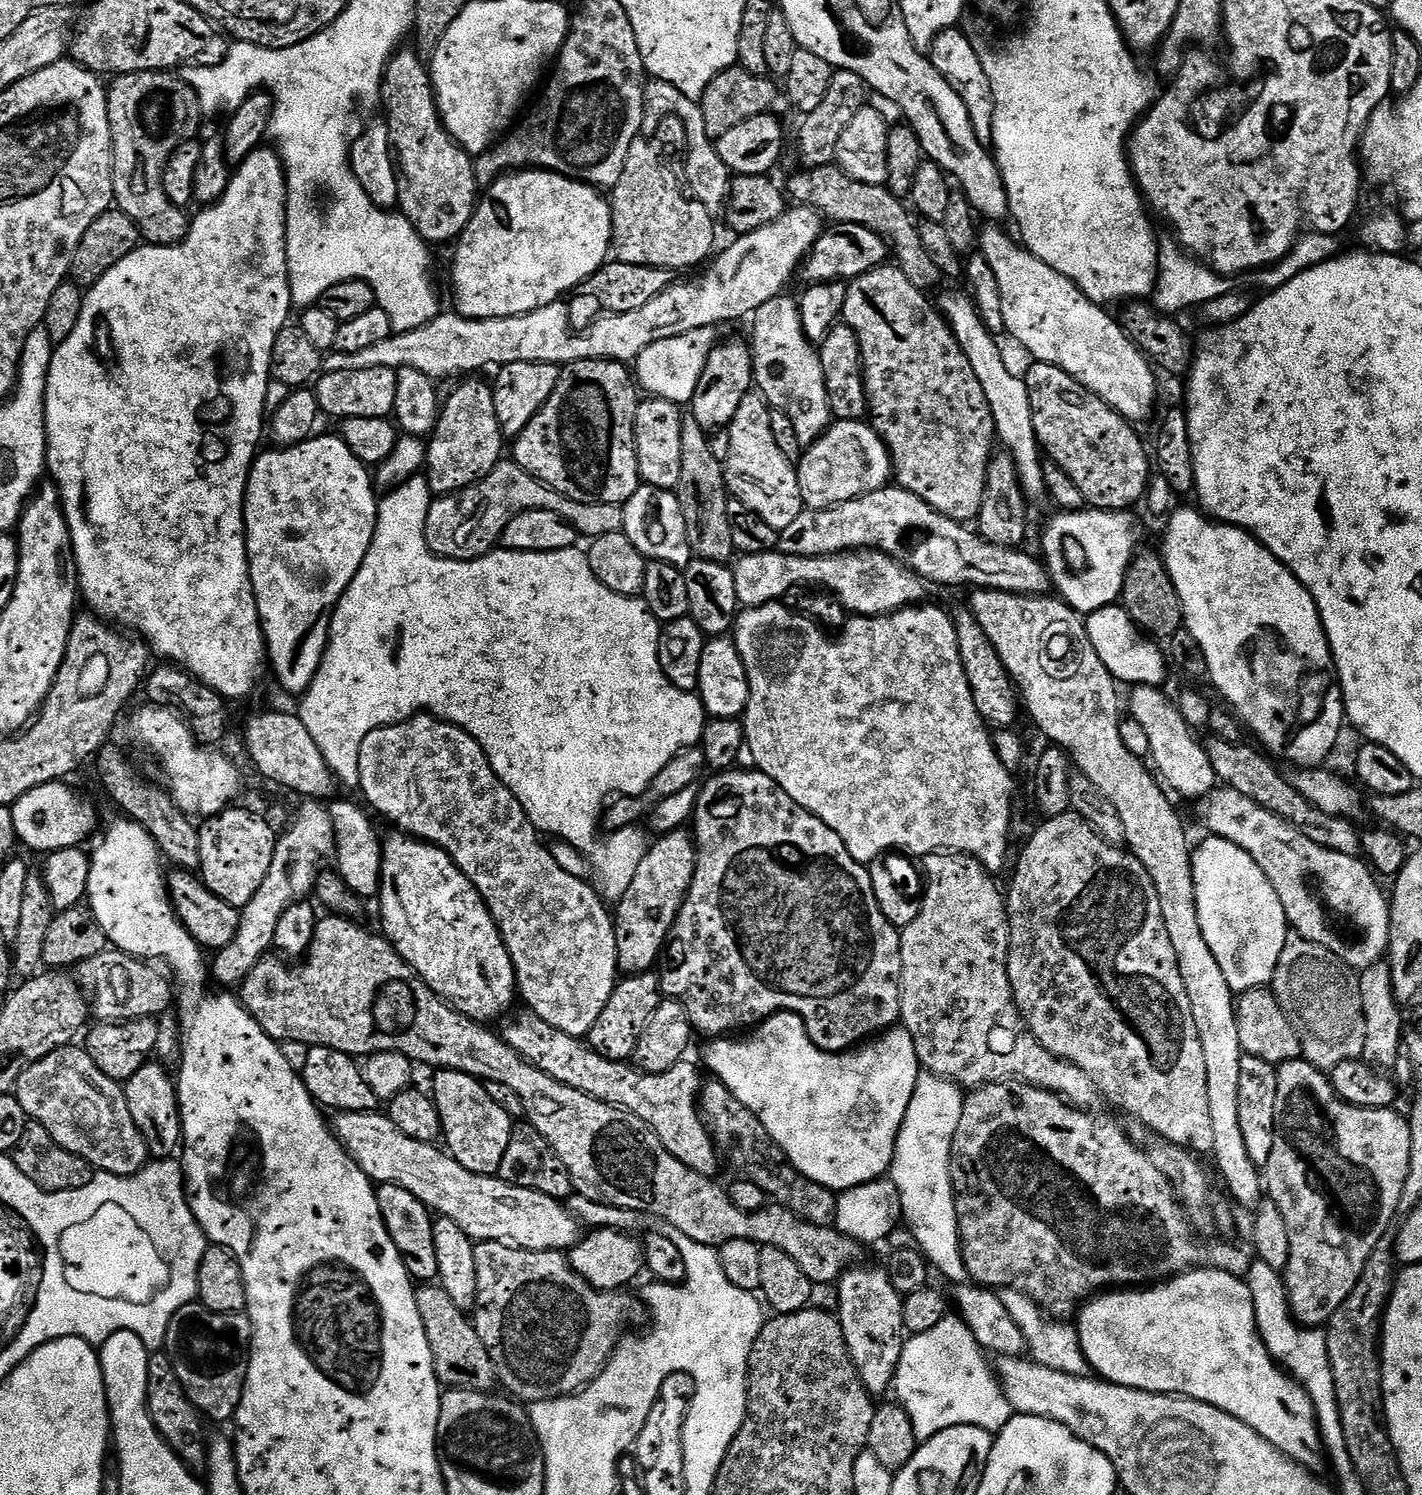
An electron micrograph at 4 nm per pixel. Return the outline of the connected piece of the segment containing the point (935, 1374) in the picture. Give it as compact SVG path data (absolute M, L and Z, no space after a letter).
M956 1314L942 1318L942 1322L938 1322L934 1330L926 1330L926 1334L909 1335L905 1339L896 1371L894 1396L906 1414L910 1414L917 1441L934 1438L934 1434L959 1424L973 1424L995 1434L1012 1420L1014 1413L1010 1402L987 1359L972 1331Z

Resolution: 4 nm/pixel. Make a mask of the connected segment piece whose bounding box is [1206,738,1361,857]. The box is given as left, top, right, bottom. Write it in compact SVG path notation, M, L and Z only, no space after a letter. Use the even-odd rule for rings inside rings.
M1215 738L1209 739L1209 741L1206 744L1206 749L1210 764L1217 781L1223 787L1238 790L1238 794L1246 794L1246 798L1250 798L1250 802L1258 802L1258 806L1270 810L1270 814L1282 818L1282 822L1294 826L1294 830L1306 834L1306 838L1310 838L1310 842L1318 842L1318 846L1322 846L1326 850L1334 850L1338 854L1354 857L1361 855L1361 833L1356 832L1357 825L1346 818L1326 814L1323 810L1318 810L1318 806L1310 806L1310 802L1306 802L1306 798L1302 798L1302 794L1298 794L1298 790L1294 790L1291 779L1287 775L1283 776L1275 768L1277 765L1263 751L1257 750L1255 747L1253 747L1254 749L1247 748L1247 743L1244 742L1231 744Z

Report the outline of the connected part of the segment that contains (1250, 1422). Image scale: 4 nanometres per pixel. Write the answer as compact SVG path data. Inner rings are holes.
M1205 1266L1181 1272L1179 1276L1151 1286L1108 1290L1093 1295L1079 1309L1074 1327L1080 1336L1082 1354L1088 1359L1089 1369L1099 1379L1123 1388L1206 1402L1238 1418L1238 1422L1246 1422L1250 1430L1266 1438L1270 1446L1302 1467L1316 1470L1320 1460L1322 1464L1320 1431L1312 1399L1266 1350L1256 1325L1250 1290L1241 1277L1223 1272L1221 1268Z

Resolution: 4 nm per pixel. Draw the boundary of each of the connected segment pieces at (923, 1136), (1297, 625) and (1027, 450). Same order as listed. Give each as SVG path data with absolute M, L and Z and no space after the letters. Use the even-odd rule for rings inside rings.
M921 1071L914 1086L917 1099L910 1102L906 1118L898 1130L890 1179L898 1188L902 1220L916 1240L916 1247L928 1259L929 1265L935 1271L937 1268L952 1286L959 1286L969 1283L970 1277L966 1270L966 1262L962 1258L950 1158L954 1146L954 1134L958 1134L958 1121L962 1119L964 1101L960 1098L932 1100L936 1096L932 1088L945 1087L945 1084L944 1077L935 1076L933 1072ZM923 1096L928 1100L920 1098Z
M1177 507L1167 517L1168 529L1164 532L1162 555L1166 570L1174 582L1174 590L1178 590L1178 598L1182 602L1183 627L1187 628L1190 634L1194 634L1198 646L1202 646L1202 654L1206 654L1206 666L1210 681L1212 680L1213 686L1236 707L1237 713L1235 712L1235 715L1239 717L1247 731L1249 728L1260 739L1261 745L1259 744L1259 747L1269 757L1275 758L1277 761L1285 760L1286 763L1292 764L1293 769L1321 767L1325 763L1324 759L1331 754L1336 739L1340 736L1340 727L1345 727L1346 713L1344 711L1344 695L1340 692L1340 681L1336 678L1336 663L1332 661L1332 651L1320 621L1318 606L1314 602L1310 590L1306 590L1306 586L1302 586L1302 582L1298 582L1298 578L1294 578L1294 574L1285 564L1278 562L1278 558L1274 558L1274 554L1270 554L1270 550L1263 548L1256 541L1255 536L1244 529L1235 528L1233 524L1219 523L1195 507L1193 507L1194 509L1179 508Z
M952 292L938 300L941 316L952 328L958 346L962 346L962 354L970 358L970 366L974 370L974 378L982 385L982 394L986 394L986 402L990 402L990 414L994 418L997 441L1003 451L1014 458L1014 466L1018 470L1020 485L1029 501L1036 502L1039 496L1045 495L1044 466L1042 449L1034 434L1034 414L1030 410L1030 394L1026 382L1019 375L1008 369L1000 348L996 345L997 337L982 322L980 312L972 301L971 295Z

